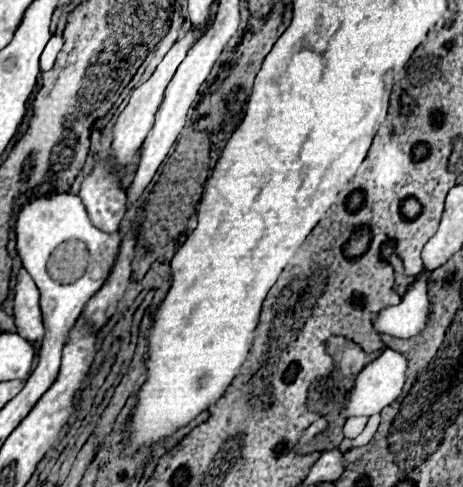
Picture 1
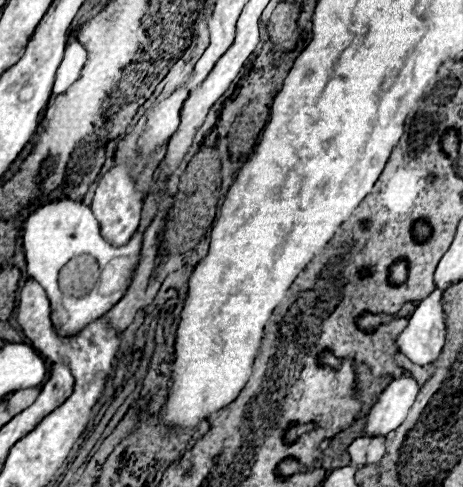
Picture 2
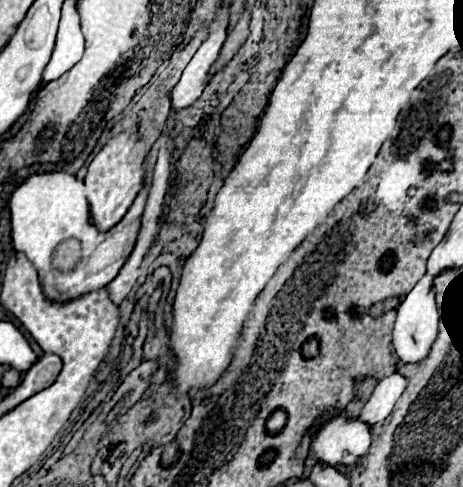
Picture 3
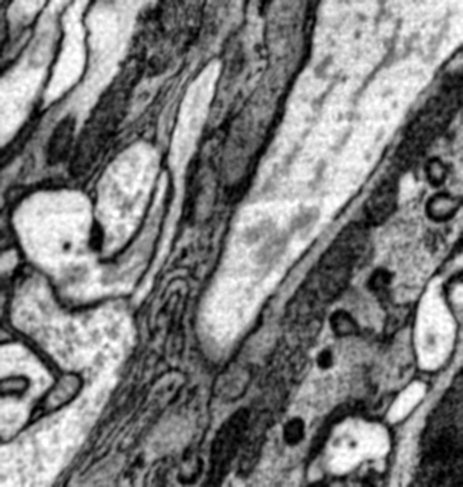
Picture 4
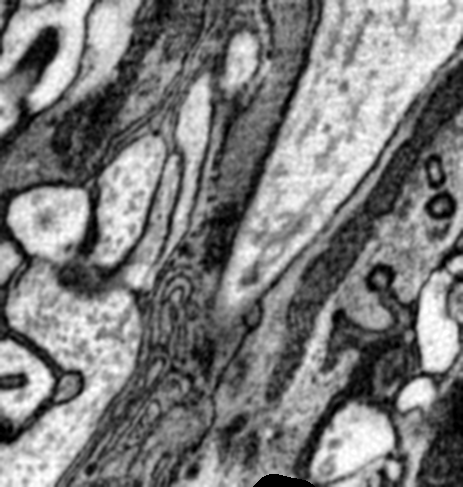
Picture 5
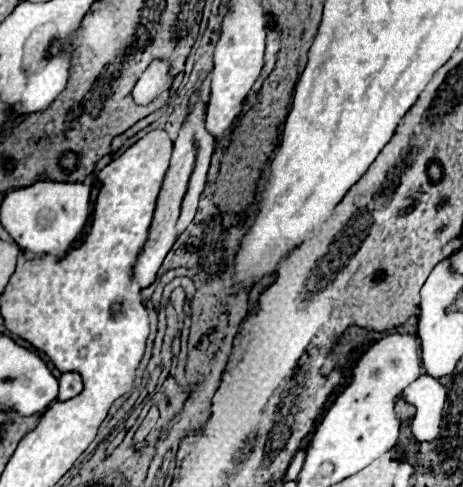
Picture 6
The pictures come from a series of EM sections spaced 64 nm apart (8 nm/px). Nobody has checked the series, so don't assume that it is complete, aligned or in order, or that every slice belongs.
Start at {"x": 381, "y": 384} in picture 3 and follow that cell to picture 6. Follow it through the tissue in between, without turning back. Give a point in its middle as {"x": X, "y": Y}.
{"x": 426, "y": 394}

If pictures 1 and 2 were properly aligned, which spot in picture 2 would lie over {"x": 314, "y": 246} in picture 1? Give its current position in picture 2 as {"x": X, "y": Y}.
{"x": 324, "y": 268}

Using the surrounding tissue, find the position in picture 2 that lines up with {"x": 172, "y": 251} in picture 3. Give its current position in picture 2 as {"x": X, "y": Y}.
{"x": 183, "y": 265}

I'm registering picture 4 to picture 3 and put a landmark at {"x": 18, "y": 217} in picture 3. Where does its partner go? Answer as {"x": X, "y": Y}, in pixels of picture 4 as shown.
{"x": 28, "y": 237}

